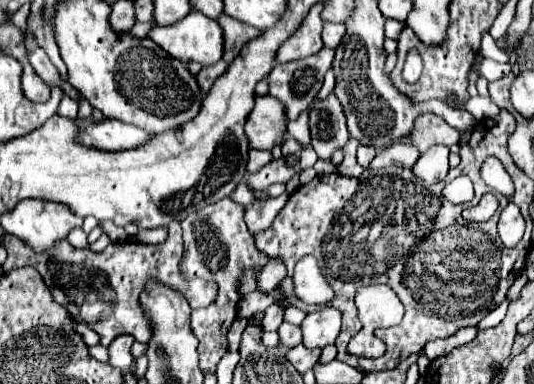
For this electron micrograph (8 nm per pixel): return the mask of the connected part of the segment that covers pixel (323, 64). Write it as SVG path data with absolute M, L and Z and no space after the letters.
M323 47L319 53L309 55L305 59L297 59L291 63L277 63L273 67L273 71L269 73L269 95L281 99L287 107L287 121L293 121L299 117L301 111L305 111L309 107L309 103L313 101L313 97L319 93L325 71L331 69L331 61L333 61L335 51L329 47Z

